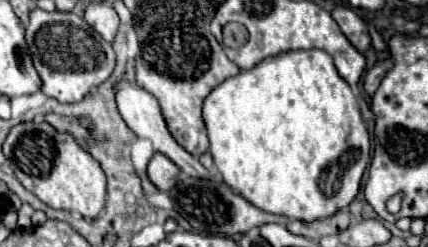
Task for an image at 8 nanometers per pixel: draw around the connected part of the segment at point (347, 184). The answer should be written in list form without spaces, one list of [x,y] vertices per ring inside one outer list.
[[[300,49],[300,51],[286,51],[280,53],[272,59],[266,59],[262,63],[258,63],[254,69],[250,71],[242,71],[236,77],[226,79],[224,83],[220,83],[204,101],[204,111],[202,111],[206,129],[208,129],[208,139],[210,139],[210,153],[214,157],[214,163],[224,179],[224,183],[240,193],[246,201],[250,201],[254,207],[266,211],[266,213],[274,213],[274,215],[282,215],[288,219],[300,219],[300,221],[316,221],[316,219],[326,219],[336,215],[340,209],[348,207],[354,197],[360,191],[360,181],[362,175],[366,171],[366,165],[370,163],[370,137],[366,127],[362,125],[362,115],[358,109],[358,101],[350,89],[350,85],[338,75],[336,65],[332,61],[332,57],[322,51],[322,49]]]

